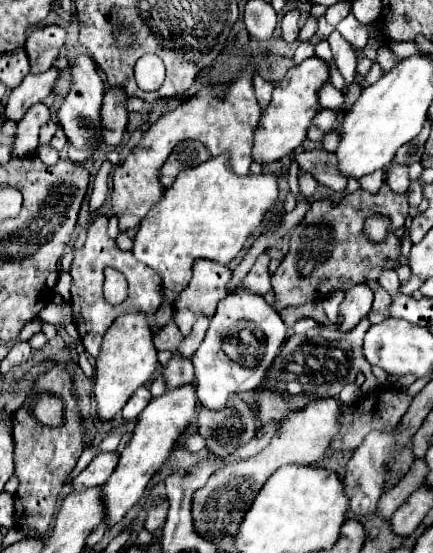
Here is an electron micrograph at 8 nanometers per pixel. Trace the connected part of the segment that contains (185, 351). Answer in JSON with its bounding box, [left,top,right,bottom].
[176,316,208,358]

